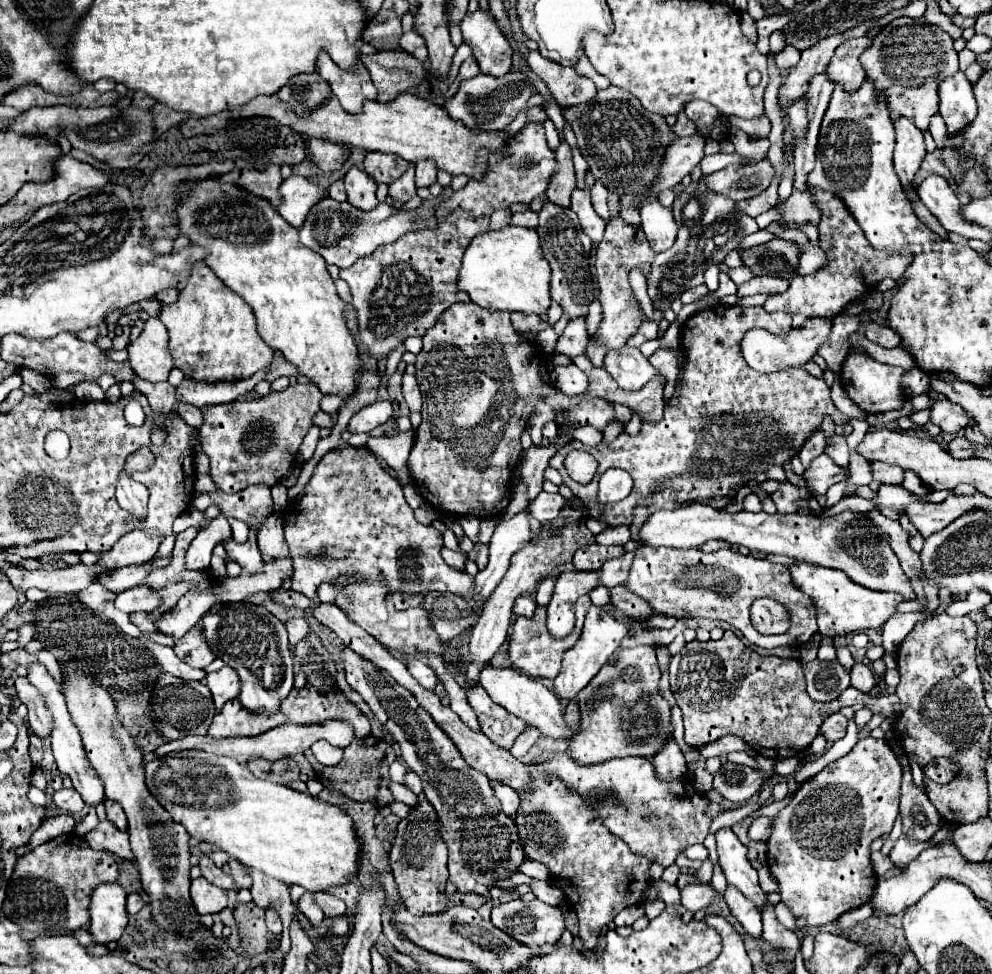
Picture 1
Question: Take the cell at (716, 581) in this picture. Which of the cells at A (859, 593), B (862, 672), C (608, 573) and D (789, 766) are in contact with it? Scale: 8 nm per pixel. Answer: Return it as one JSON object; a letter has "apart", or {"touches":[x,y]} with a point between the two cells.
{"A":{"touches":[804,594]},"B":"apart","C":{"touches":[629,567]},"D":"apart"}

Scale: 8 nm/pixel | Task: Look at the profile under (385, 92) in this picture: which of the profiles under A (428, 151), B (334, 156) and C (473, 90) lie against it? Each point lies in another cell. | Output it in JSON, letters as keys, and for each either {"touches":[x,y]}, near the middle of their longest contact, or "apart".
{"A":{"touches":[391,100]},"B":"apart","C":"apart"}

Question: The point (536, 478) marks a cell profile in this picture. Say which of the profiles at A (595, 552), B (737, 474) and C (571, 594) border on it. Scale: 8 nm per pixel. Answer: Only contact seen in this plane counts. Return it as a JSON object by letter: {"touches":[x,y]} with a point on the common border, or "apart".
{"A":"apart","B":{"touches":[550,458]},"C":"apart"}

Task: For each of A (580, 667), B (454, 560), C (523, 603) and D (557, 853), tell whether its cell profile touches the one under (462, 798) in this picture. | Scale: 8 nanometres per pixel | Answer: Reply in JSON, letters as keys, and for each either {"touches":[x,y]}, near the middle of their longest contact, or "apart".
{"A":"apart","B":"apart","C":"apart","D":{"touches":[520,840]}}

